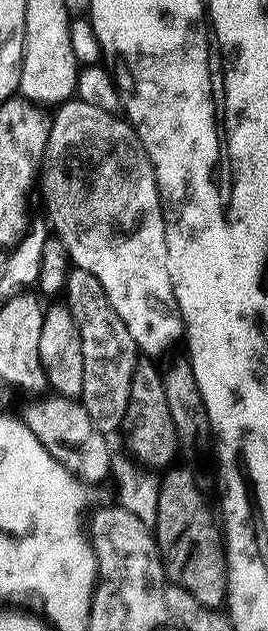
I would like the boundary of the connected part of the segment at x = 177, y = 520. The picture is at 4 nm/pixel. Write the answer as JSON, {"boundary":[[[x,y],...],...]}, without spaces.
{"boundary":[[[173,466],[160,479],[158,490],[158,517],[152,525],[152,531],[157,538],[157,548],[161,552],[161,561],[165,572],[173,584],[177,584],[195,598],[204,608],[220,609],[225,602],[225,546],[223,532],[219,527],[218,517],[209,509],[203,493],[197,489],[193,476],[185,468]]]}

